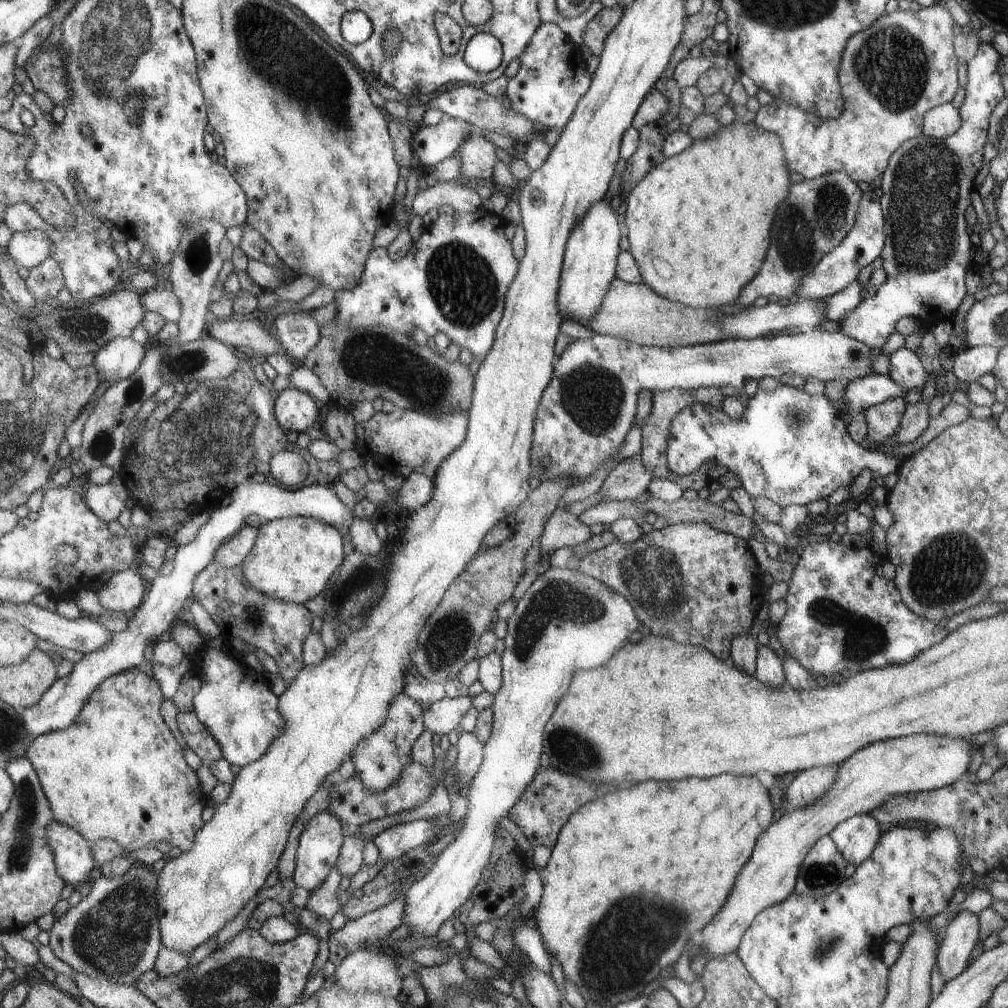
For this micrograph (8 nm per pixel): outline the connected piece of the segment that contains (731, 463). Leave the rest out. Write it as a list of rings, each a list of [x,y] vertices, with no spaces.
[[[788,385],[776,390],[758,389],[740,420],[732,420],[712,406],[686,406],[672,418],[666,460],[672,472],[683,476],[702,472],[713,461],[736,474],[751,498],[765,497],[781,508],[828,499],[865,468],[883,478],[897,473],[902,460],[858,446],[846,434],[838,408],[825,394],[810,395],[803,388]]]

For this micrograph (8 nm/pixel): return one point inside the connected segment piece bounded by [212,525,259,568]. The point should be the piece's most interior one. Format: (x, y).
(231, 553)

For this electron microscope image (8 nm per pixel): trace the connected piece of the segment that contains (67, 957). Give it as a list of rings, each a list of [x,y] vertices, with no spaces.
[[[136,861],[122,878],[103,876],[94,881],[91,893],[77,906],[65,911],[51,929],[50,946],[56,956],[77,972],[86,972],[94,978],[106,978],[113,984],[134,985],[148,970],[155,969],[160,950],[164,947],[156,902],[158,875],[153,869],[153,866],[144,866]]]

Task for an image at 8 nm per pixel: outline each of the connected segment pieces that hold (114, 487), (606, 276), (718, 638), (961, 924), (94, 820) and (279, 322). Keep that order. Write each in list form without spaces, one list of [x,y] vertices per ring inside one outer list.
[[[121,475],[106,485],[92,483],[87,492],[90,507],[109,524],[122,516],[128,498],[129,493]]]
[[[600,200],[584,214],[584,219],[575,226],[570,240],[567,242],[566,257],[564,258],[562,288],[559,294],[560,310],[564,310],[564,321],[574,318],[574,321],[580,323],[584,318],[595,317],[603,306],[604,294],[611,289],[611,283],[616,279],[616,256],[619,256],[620,246],[620,224],[614,214],[614,210],[606,204],[606,201]]]
[[[704,522],[666,525],[660,530],[644,533],[635,542],[619,542],[616,539],[605,548],[586,552],[580,558],[576,571],[599,579],[611,590],[623,595],[632,607],[636,606],[635,612],[640,614],[640,622],[644,622],[652,634],[678,643],[702,646],[724,661],[731,657],[734,639],[752,631],[758,610],[766,602],[762,598],[760,568],[748,542],[715,530]]]
[[[962,910],[946,928],[939,953],[938,968],[944,982],[958,977],[967,968],[970,954],[975,949],[980,936],[979,916]]]
[[[138,667],[127,669],[121,674],[110,676],[102,685],[90,696],[90,700],[84,704],[84,710],[80,712],[80,717],[65,730],[56,730],[44,734],[38,739],[34,739],[30,750],[28,750],[28,758],[36,766],[39,776],[47,791],[48,797],[51,799],[52,808],[56,812],[56,821],[68,824],[75,830],[78,830],[87,840],[96,843],[100,840],[114,840],[120,842],[126,850],[136,852],[141,848],[147,848],[150,842],[166,842],[172,847],[178,847],[182,851],[192,849],[198,832],[202,829],[204,822],[200,822],[200,810],[204,810],[204,804],[200,804],[200,782],[196,772],[188,766],[184,758],[184,750],[180,744],[176,742],[172,730],[167,726],[160,714],[160,706],[164,700],[162,688],[156,682],[154,677],[148,677],[145,673],[140,672]]]
[[[308,310],[289,312],[278,316],[274,325],[286,352],[303,364],[304,356],[316,346],[321,336],[320,324],[313,314]]]

